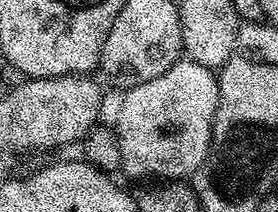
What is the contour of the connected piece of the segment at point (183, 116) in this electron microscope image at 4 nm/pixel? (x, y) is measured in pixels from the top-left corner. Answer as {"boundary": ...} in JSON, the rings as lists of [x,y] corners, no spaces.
{"boundary":[[[180,59],[161,78],[153,78],[126,93],[119,108],[117,131],[121,142],[122,171],[131,176],[151,178],[187,178],[198,173],[203,159],[211,151],[211,128],[215,125],[215,108],[219,104],[219,86],[214,71],[192,60]]]}

